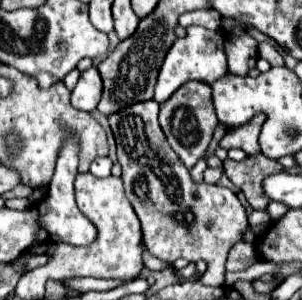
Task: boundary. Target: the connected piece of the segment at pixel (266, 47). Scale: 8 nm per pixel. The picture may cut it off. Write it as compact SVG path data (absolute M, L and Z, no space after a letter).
M259 43L257 53L259 53L259 57L267 59L271 65L283 65L283 57L281 57L281 55L277 53L277 49L275 49L273 45L269 45L269 43Z

